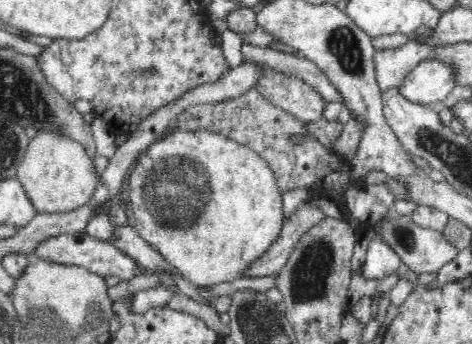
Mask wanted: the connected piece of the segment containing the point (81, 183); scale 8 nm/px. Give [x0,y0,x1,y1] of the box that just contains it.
[17,131,100,214]

